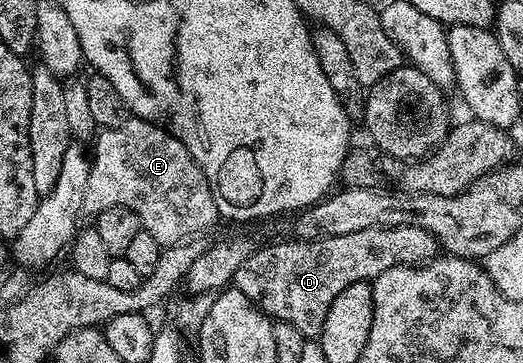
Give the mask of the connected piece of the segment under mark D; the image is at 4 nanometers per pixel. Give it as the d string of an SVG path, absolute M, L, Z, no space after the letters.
M374 225L365 231L353 231L350 235L333 235L322 237L316 241L279 241L276 245L260 244L241 267L235 272L234 288L242 291L266 316L275 321L293 323L297 331L301 331L308 339L318 338L321 327L325 323L325 315L329 315L329 307L333 307L333 299L358 281L375 280L381 271L389 271L389 267L398 265L422 265L436 256L437 242L429 231L421 227L406 225L405 227L381 227Z

